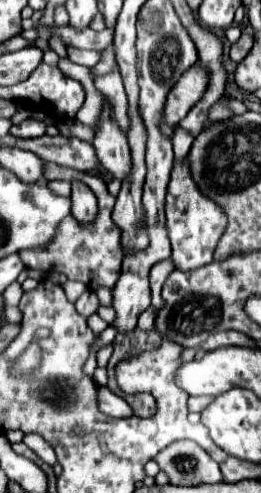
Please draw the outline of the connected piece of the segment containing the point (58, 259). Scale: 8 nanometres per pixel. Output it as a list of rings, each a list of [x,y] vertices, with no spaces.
[[[63,166],[57,170],[51,168],[51,174],[53,174],[53,176],[49,176],[51,180],[71,178],[71,180],[85,182],[97,196],[99,214],[97,214],[95,222],[89,226],[81,226],[81,224],[77,224],[77,220],[72,215],[68,216],[67,222],[63,222],[63,226],[59,226],[59,238],[55,238],[55,242],[51,242],[51,246],[47,250],[21,250],[19,252],[23,266],[27,270],[35,270],[35,272],[51,272],[51,270],[61,272],[69,280],[79,280],[91,290],[95,290],[97,286],[111,288],[121,274],[121,260],[123,260],[119,228],[111,222],[111,210],[113,210],[115,198],[107,192],[107,184],[103,182],[103,178],[99,178],[95,174],[83,174],[83,172],[75,172],[71,168],[63,168]]]

